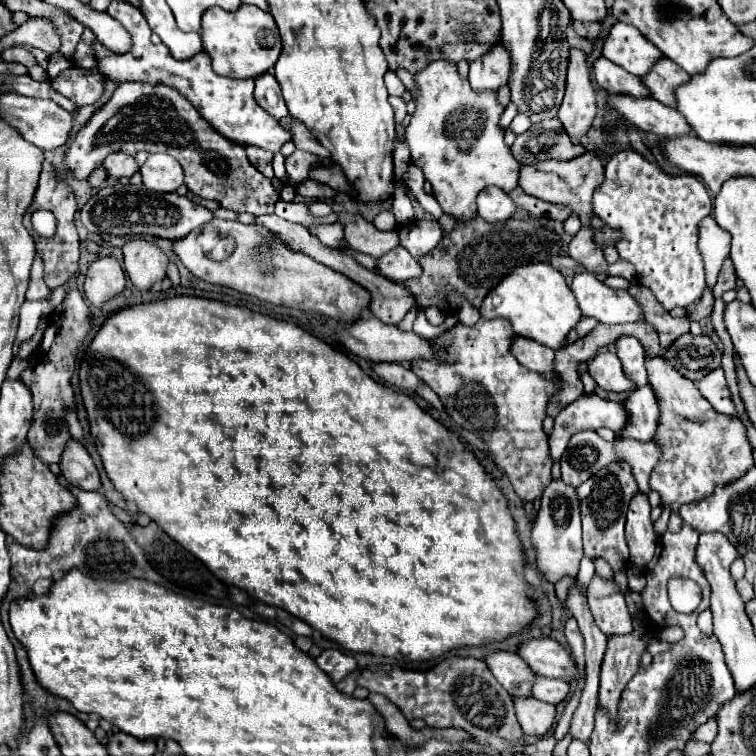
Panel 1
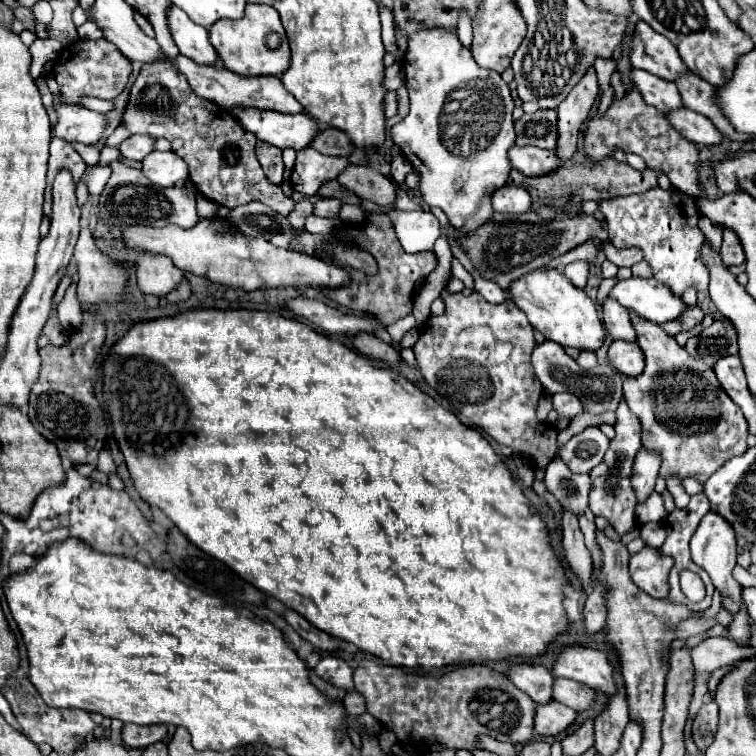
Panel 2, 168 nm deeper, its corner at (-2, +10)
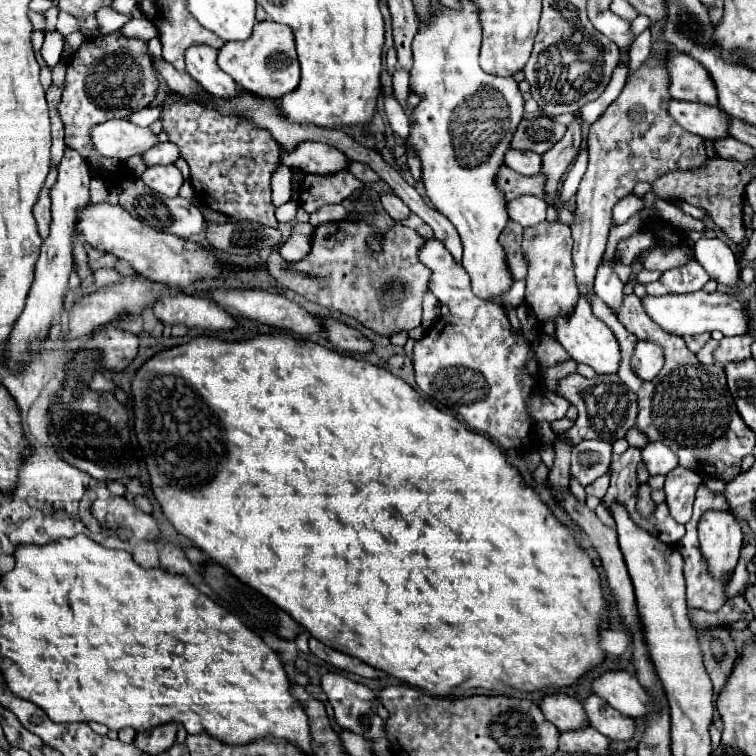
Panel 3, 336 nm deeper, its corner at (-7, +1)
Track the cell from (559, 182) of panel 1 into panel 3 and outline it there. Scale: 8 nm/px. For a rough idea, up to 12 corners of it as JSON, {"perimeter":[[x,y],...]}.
{"perimeter":[[512,148],[504,164],[524,176],[542,172],[542,156]]}

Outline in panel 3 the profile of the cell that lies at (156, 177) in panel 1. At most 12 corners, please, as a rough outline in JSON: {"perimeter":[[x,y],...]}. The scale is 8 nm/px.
{"perimeter":[[174,164],[148,166],[142,180],[152,190],[178,196],[184,176]]}

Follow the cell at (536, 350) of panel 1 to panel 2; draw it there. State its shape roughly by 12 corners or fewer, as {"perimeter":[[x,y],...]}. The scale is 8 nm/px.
{"perimeter":[[545,341],[533,367],[547,393],[573,393],[585,413],[615,411],[623,379],[615,367],[585,371]]}

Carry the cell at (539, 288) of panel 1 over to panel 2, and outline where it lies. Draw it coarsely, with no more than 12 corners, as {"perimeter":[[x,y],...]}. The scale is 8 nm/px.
{"perimeter":[[557,269],[507,293],[549,341],[597,351],[607,333],[595,303]]}

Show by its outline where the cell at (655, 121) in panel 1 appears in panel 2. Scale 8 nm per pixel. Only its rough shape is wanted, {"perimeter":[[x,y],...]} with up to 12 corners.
{"perimeter":[[691,109],[671,111],[675,129],[693,143],[709,147],[723,135],[707,117]]}

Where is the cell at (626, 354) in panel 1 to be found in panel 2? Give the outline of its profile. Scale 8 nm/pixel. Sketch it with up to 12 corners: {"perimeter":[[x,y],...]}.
{"perimeter":[[603,301],[603,323],[613,339],[635,341],[629,311]]}

